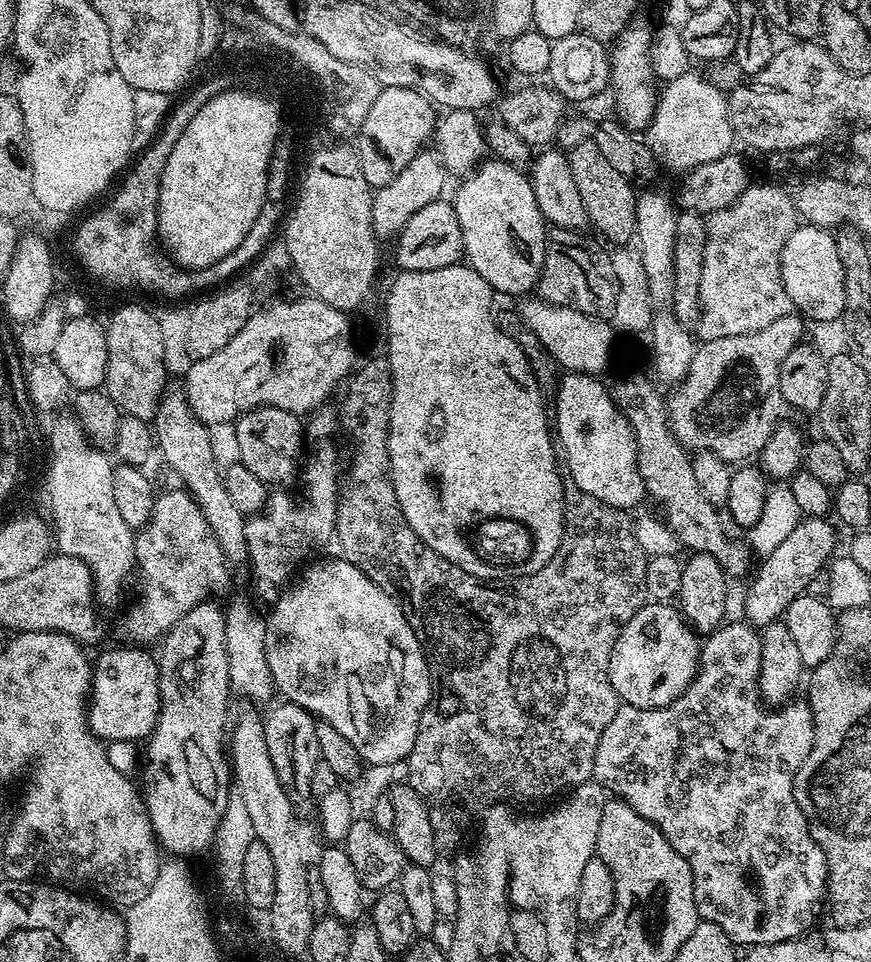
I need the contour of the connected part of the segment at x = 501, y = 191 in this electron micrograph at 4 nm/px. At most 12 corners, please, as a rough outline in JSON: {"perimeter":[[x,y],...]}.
{"perimeter":[[481,163],[456,192],[467,263],[497,293],[540,283],[531,179]]}

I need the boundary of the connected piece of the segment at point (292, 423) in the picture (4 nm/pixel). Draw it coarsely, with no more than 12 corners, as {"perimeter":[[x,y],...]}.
{"perimeter":[[284,406],[235,421],[239,463],[268,486],[300,468],[306,424]]}

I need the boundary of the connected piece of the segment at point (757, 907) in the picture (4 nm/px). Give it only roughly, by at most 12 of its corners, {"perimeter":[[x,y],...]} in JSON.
{"perimeter":[[725,622],[592,775],[688,859],[700,919],[795,940],[828,867],[794,798],[807,699]]}

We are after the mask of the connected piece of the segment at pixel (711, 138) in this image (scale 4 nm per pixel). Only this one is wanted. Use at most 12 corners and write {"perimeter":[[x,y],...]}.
{"perimeter":[[685,70],[663,85],[653,157],[687,174],[729,155],[728,98]]}

